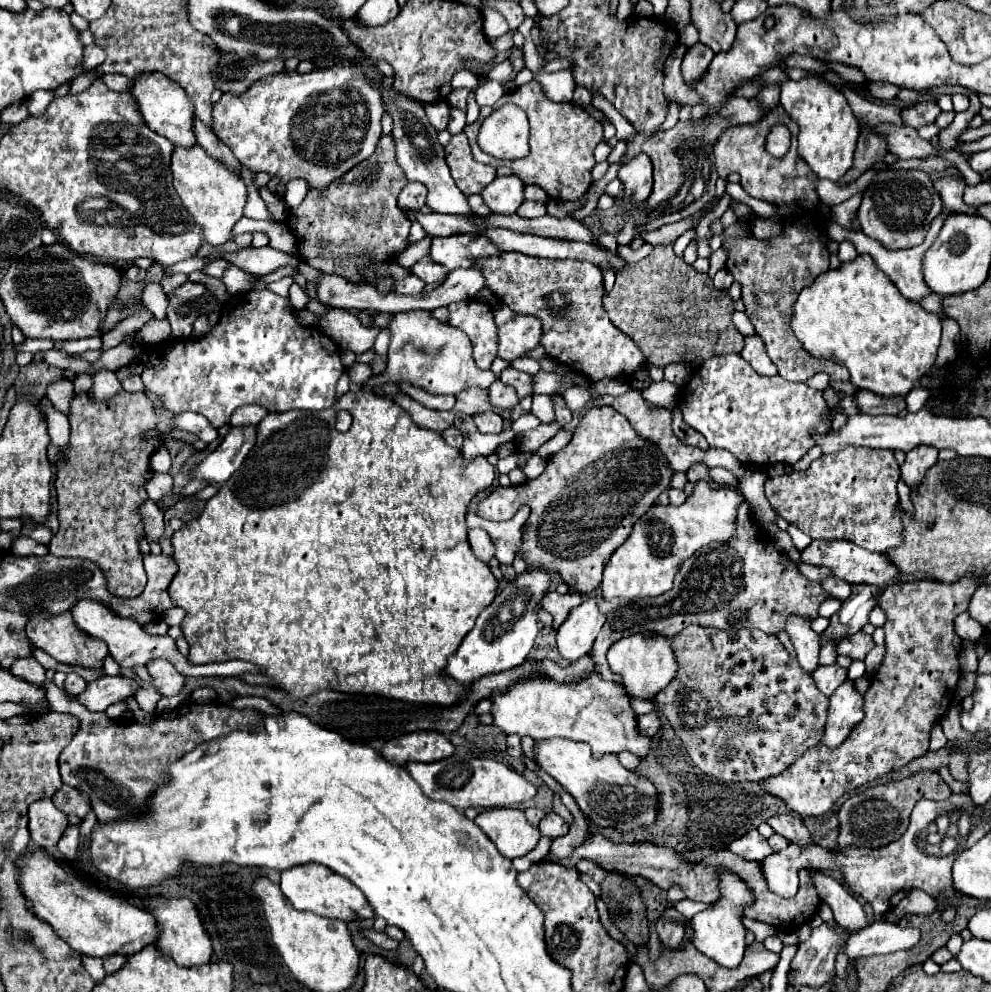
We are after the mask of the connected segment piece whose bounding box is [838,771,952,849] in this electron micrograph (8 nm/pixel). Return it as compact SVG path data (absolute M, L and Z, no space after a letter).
M920 771L902 781L892 781L888 785L876 785L876 787L862 789L850 795L838 811L838 821L840 821L840 837L838 837L840 845L838 847L848 847L848 845L870 847L870 849L884 847L900 839L900 835L904 835L908 821L910 821L910 813L920 799L944 801L950 795L952 795L950 787L934 771Z

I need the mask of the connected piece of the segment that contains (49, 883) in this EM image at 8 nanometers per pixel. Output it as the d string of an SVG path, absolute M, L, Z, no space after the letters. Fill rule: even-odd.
M32 847L20 853L16 867L20 891L30 901L34 915L50 923L56 935L68 941L74 951L90 957L132 955L158 939L158 925L146 909L84 883L72 871L66 871L56 857L42 847Z

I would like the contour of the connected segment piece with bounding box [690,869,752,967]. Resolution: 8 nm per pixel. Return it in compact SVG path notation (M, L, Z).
M724 869L724 873L720 873L720 891L722 891L722 899L716 901L716 905L712 909L696 913L690 919L690 927L694 931L692 943L702 955L710 957L718 965L738 967L744 957L744 949L746 949L746 943L744 943L746 929L744 929L740 917L744 913L744 907L748 903L752 903L752 891L746 887L746 883L740 877L732 875L732 871L728 871L728 869Z

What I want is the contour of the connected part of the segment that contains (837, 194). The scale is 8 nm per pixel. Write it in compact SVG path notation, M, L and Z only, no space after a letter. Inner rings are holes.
M866 171L860 179L847 185L819 179L816 184L816 192L822 202L828 206L835 206L855 195L860 189L866 189L874 175L876 171Z

